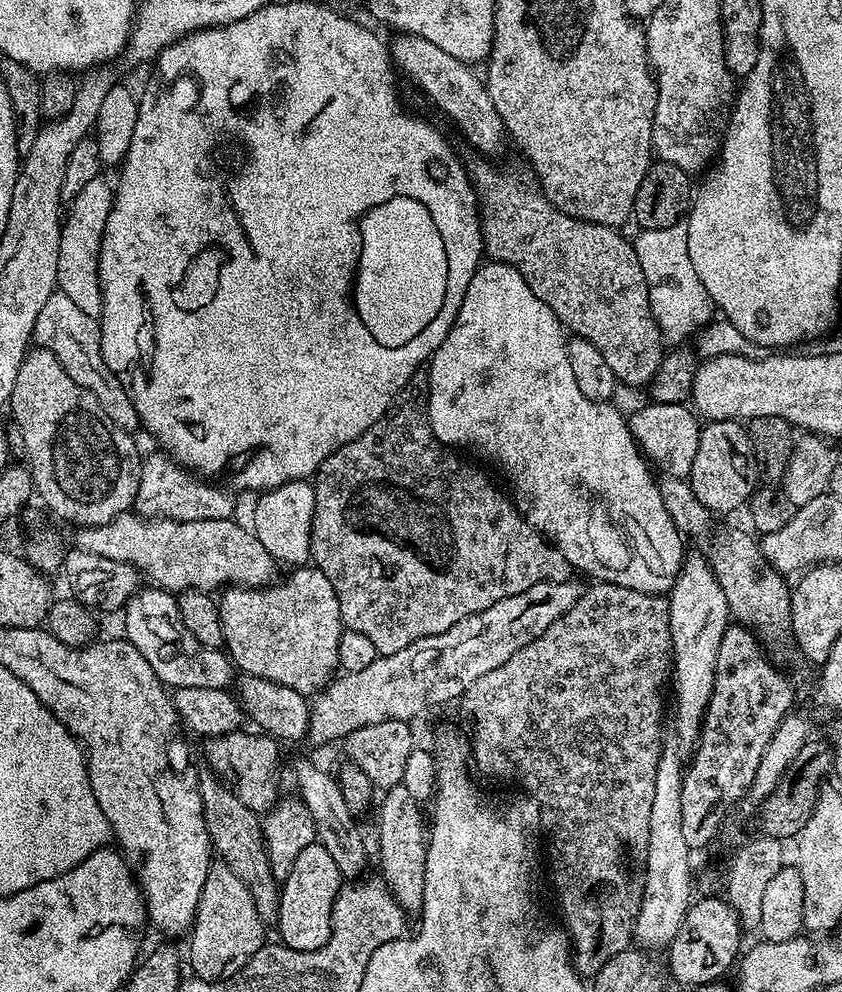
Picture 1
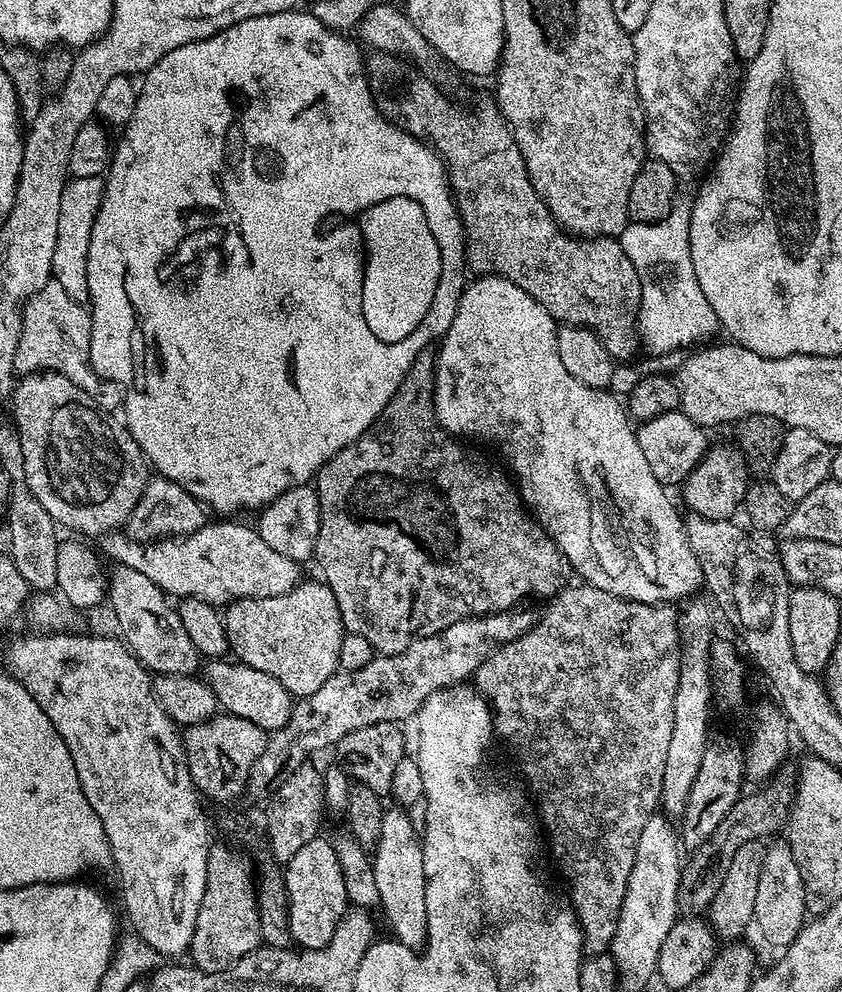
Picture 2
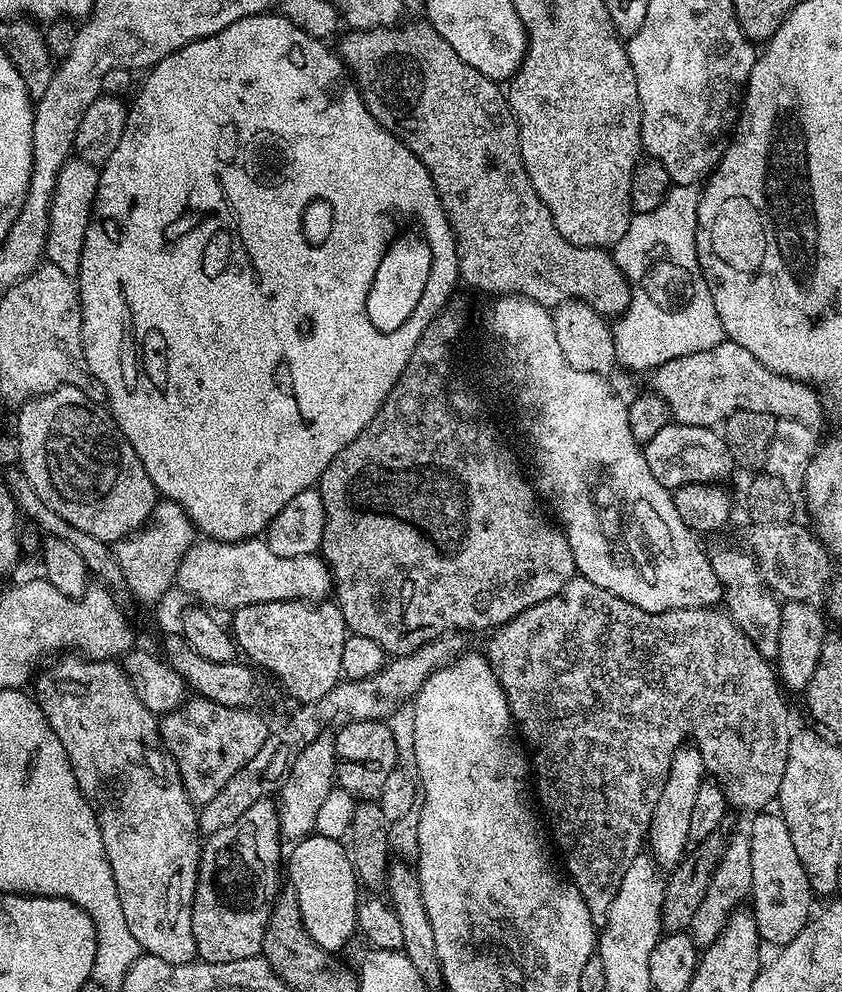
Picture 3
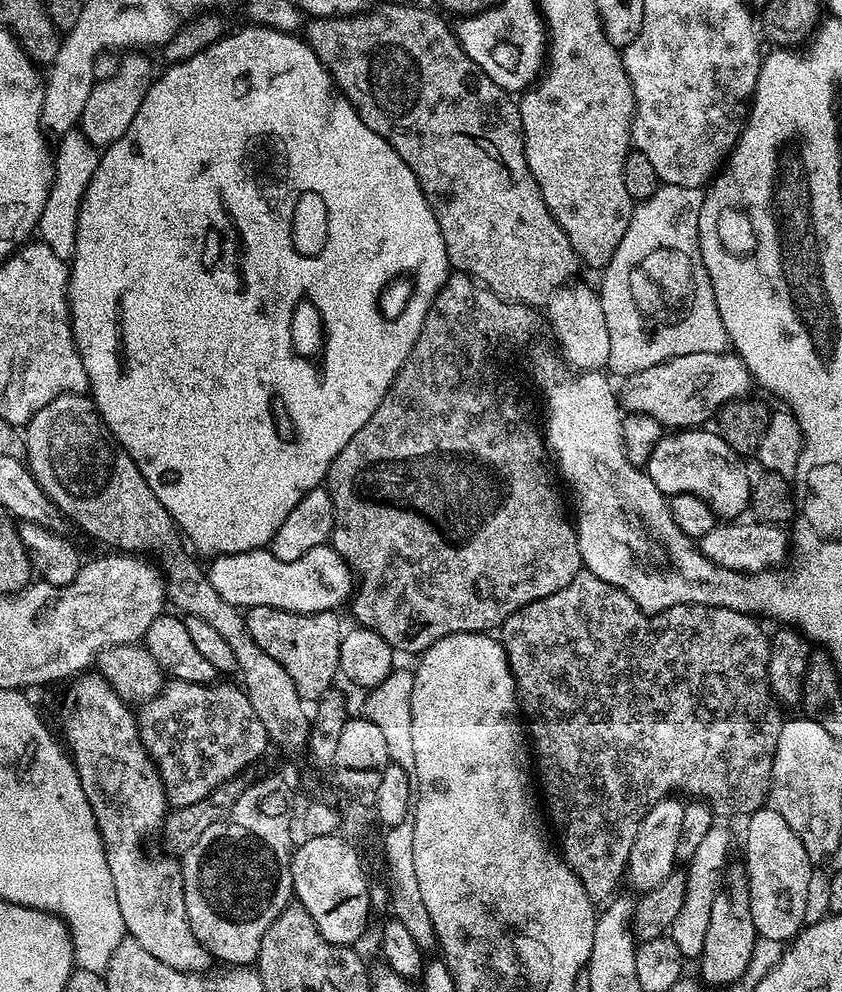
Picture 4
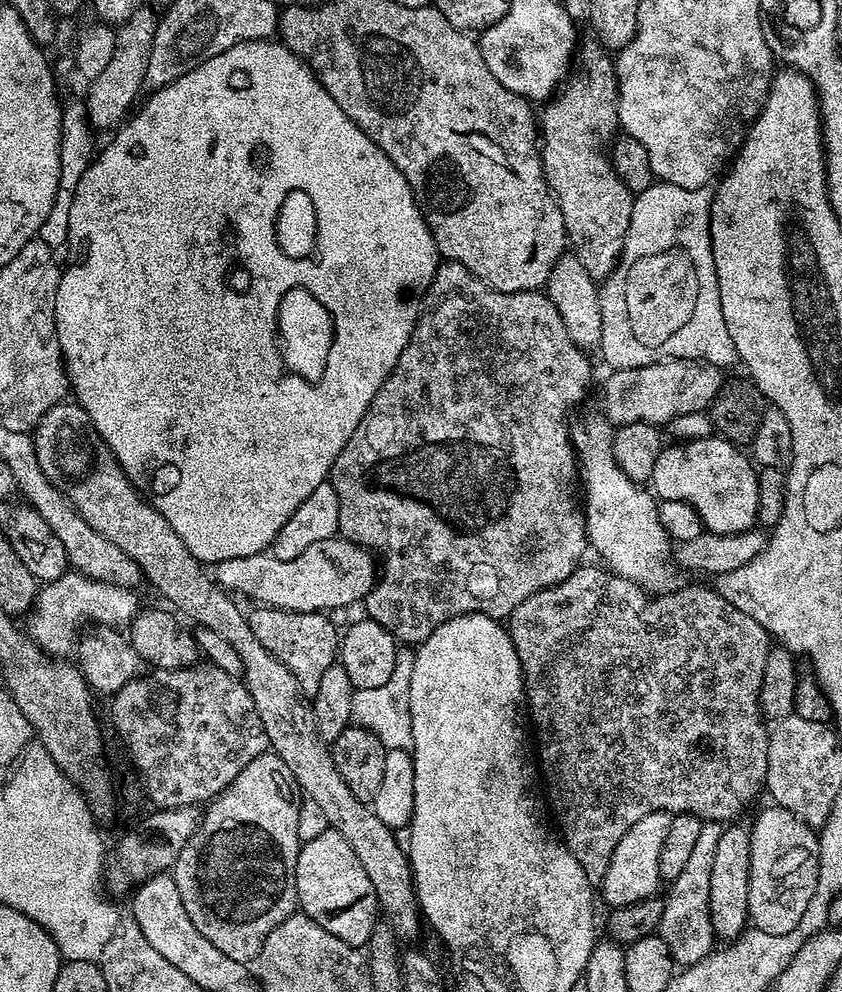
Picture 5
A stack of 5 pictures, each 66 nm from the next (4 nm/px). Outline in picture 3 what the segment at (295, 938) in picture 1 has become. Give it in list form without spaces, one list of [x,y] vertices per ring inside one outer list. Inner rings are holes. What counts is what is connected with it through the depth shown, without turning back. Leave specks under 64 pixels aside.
[[[315,834],[304,840],[297,840],[291,845],[292,853],[286,856],[286,880],[294,886],[294,894],[298,894],[298,910],[302,914],[302,922],[306,926],[306,934],[314,938],[316,945],[326,953],[335,954],[353,935],[357,935],[356,907],[362,899],[362,888],[357,881],[356,870],[352,864],[349,849],[341,841]]]

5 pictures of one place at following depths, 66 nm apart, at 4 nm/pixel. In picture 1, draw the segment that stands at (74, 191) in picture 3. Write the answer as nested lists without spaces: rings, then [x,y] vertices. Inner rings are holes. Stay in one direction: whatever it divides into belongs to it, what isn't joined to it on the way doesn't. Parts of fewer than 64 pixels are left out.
[[[94,177],[66,208],[60,227],[60,241],[58,242],[58,278],[56,286],[59,292],[66,294],[82,314],[99,317],[102,310],[102,290],[100,289],[100,275],[98,274],[98,258],[102,238],[106,230],[106,218],[110,218],[114,188],[111,183],[104,181],[105,177]]]

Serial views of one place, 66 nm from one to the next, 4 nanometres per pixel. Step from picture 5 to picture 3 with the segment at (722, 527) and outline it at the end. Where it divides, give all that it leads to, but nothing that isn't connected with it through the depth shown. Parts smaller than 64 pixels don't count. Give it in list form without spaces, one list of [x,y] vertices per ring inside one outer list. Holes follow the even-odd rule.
[[[669,422],[666,426],[662,426],[662,430],[658,430],[658,434],[654,434],[654,438],[647,440],[643,449],[646,466],[650,466],[650,474],[654,474],[654,478],[658,478],[658,482],[662,482],[662,486],[666,486],[669,490],[675,490],[687,484],[724,482],[724,479],[734,472],[733,454],[728,449],[728,443],[724,441],[723,435],[716,428],[686,426]]]

